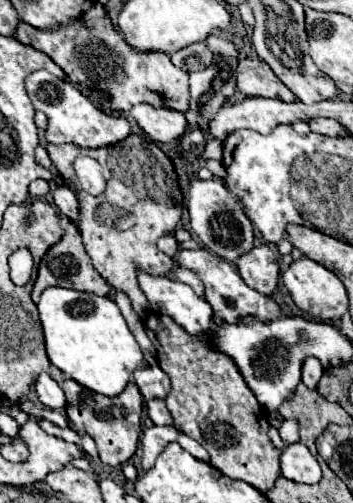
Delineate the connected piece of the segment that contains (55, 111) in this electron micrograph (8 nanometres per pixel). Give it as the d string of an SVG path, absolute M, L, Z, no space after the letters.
M37 70L37 72L29 74L25 80L25 86L27 86L27 94L33 102L33 108L41 110L49 120L45 138L51 144L73 142L81 148L101 148L101 146L109 146L109 144L115 144L115 142L127 138L131 132L127 118L105 112L103 108L95 106L85 94L81 94L71 82L61 80L45 70Z

